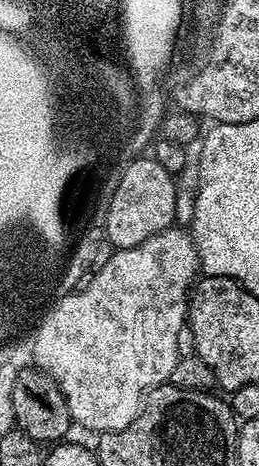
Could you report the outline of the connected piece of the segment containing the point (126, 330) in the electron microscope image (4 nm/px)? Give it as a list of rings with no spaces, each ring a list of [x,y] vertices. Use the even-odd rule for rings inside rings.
[[[184,228],[163,230],[146,240],[142,240],[142,244],[138,244],[134,248],[126,248],[125,250],[116,250],[113,252],[106,264],[99,267],[87,279],[86,285],[83,288],[74,289],[68,295],[68,300],[64,301],[60,309],[52,314],[48,322],[45,322],[43,327],[36,328],[40,337],[40,342],[37,342],[37,353],[40,361],[38,361],[36,366],[56,381],[58,388],[62,392],[62,396],[66,400],[66,404],[70,408],[70,416],[73,423],[77,427],[85,426],[88,430],[96,430],[95,432],[107,432],[126,428],[126,424],[130,424],[140,415],[140,409],[144,406],[144,399],[147,398],[150,391],[156,389],[158,386],[165,385],[171,379],[174,372],[174,364],[182,354],[182,350],[180,350],[180,329],[183,331],[186,326],[190,291],[197,281],[199,270],[200,257],[196,251],[196,243],[193,242],[191,233]]]

